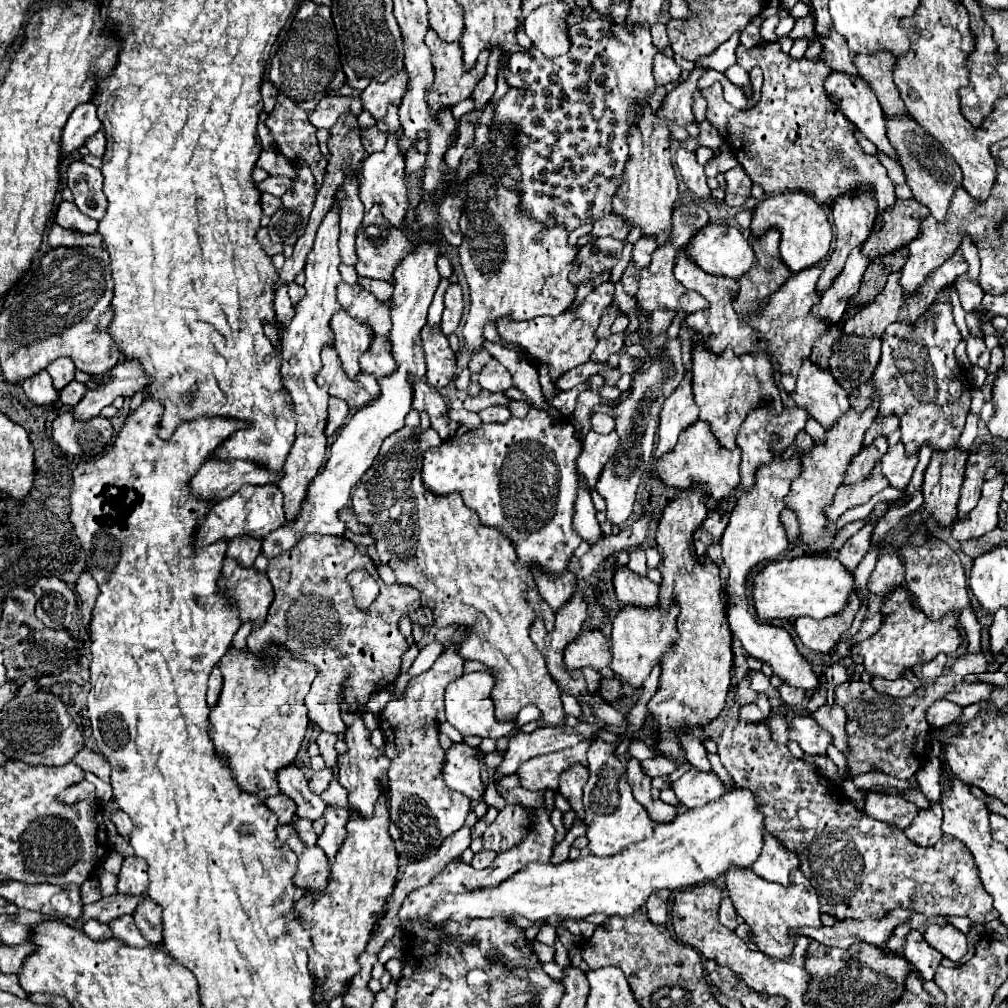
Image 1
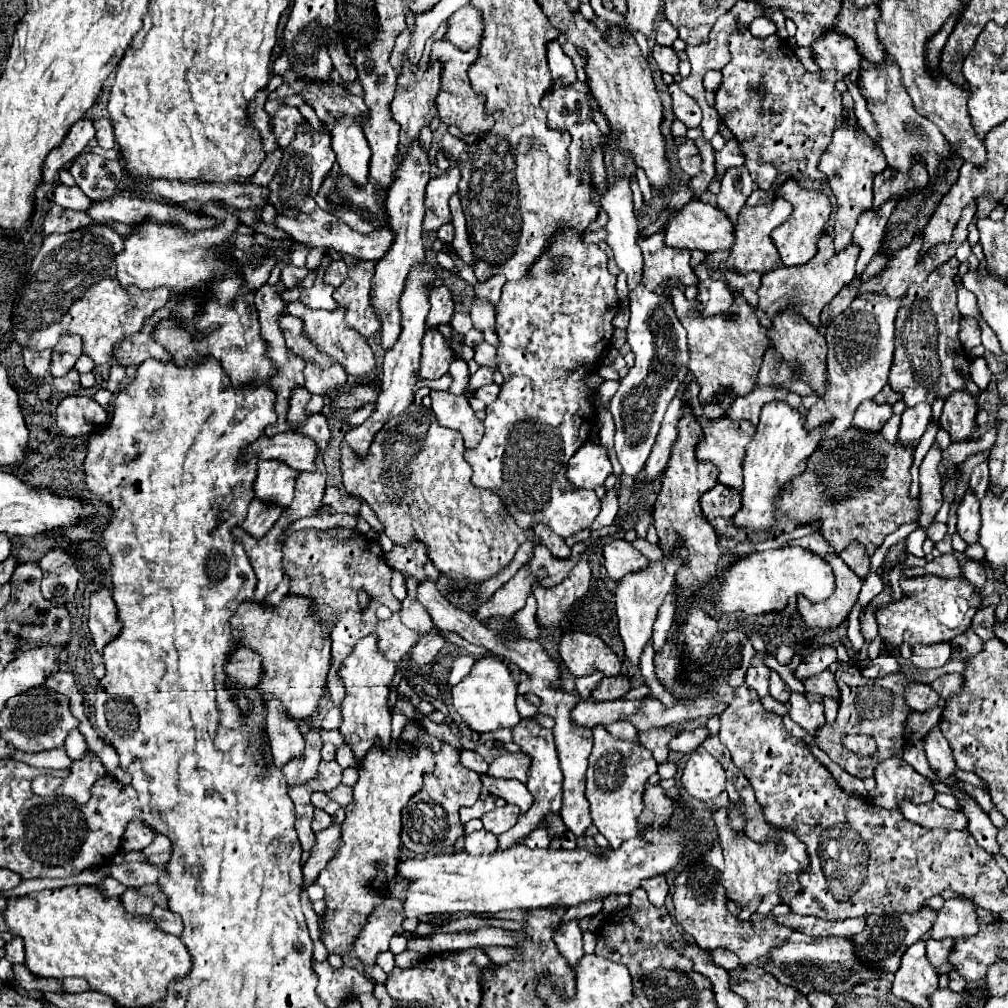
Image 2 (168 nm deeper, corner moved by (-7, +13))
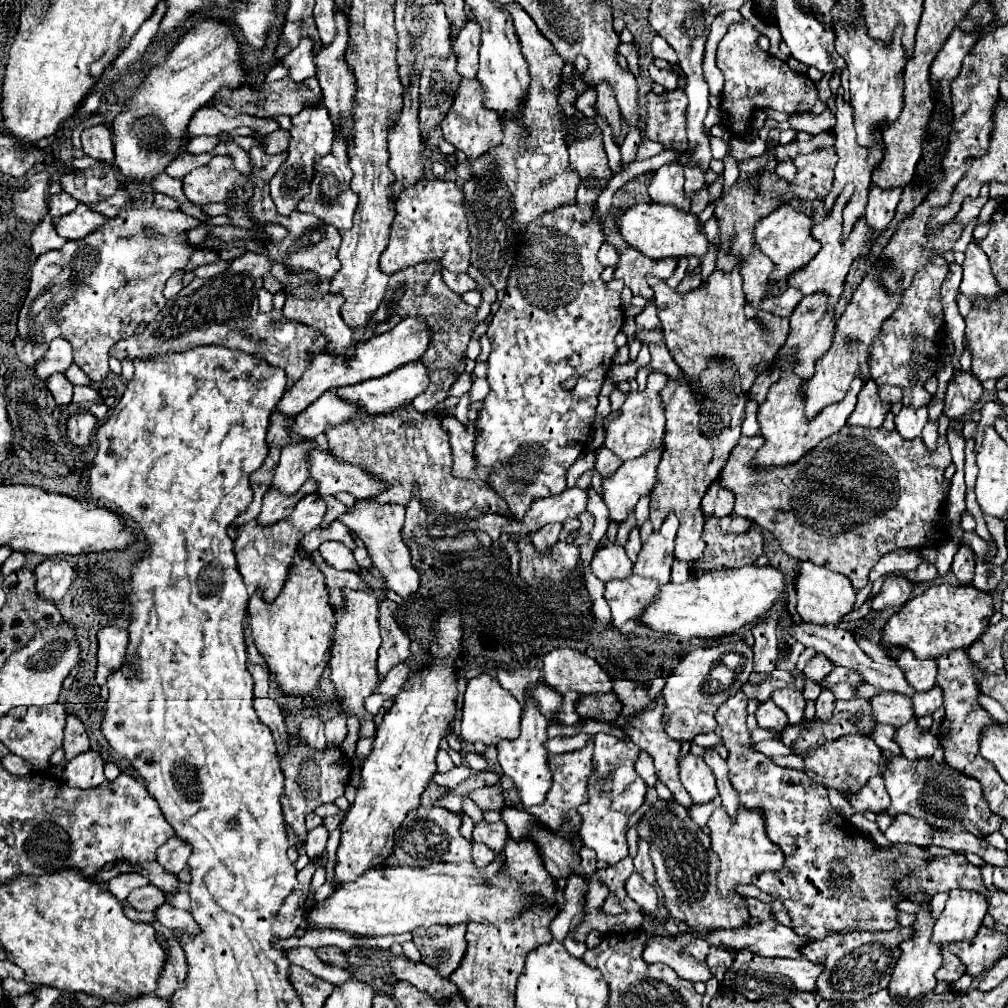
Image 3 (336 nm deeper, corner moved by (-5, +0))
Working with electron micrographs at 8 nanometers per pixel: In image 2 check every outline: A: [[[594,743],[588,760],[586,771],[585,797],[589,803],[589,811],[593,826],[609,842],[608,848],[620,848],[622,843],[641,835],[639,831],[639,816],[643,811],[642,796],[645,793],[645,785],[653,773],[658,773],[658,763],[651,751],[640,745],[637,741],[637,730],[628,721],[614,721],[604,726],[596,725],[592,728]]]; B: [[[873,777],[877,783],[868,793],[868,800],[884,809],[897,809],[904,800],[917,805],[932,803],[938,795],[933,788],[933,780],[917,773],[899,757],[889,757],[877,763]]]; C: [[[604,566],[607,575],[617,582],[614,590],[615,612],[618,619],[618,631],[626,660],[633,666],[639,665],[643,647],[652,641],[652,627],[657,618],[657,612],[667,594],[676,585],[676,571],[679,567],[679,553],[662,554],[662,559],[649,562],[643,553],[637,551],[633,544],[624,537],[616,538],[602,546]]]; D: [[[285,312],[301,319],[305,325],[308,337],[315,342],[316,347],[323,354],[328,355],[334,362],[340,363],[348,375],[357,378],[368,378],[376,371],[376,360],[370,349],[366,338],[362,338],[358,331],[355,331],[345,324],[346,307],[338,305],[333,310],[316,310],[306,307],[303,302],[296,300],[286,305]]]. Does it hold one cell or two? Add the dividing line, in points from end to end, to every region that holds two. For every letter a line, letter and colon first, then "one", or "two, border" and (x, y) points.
A: two, border (602, 727), (614, 736), (637, 742)
B: one
C: two, border (650, 562), (639, 570), (625, 574), (617, 582)
D: one

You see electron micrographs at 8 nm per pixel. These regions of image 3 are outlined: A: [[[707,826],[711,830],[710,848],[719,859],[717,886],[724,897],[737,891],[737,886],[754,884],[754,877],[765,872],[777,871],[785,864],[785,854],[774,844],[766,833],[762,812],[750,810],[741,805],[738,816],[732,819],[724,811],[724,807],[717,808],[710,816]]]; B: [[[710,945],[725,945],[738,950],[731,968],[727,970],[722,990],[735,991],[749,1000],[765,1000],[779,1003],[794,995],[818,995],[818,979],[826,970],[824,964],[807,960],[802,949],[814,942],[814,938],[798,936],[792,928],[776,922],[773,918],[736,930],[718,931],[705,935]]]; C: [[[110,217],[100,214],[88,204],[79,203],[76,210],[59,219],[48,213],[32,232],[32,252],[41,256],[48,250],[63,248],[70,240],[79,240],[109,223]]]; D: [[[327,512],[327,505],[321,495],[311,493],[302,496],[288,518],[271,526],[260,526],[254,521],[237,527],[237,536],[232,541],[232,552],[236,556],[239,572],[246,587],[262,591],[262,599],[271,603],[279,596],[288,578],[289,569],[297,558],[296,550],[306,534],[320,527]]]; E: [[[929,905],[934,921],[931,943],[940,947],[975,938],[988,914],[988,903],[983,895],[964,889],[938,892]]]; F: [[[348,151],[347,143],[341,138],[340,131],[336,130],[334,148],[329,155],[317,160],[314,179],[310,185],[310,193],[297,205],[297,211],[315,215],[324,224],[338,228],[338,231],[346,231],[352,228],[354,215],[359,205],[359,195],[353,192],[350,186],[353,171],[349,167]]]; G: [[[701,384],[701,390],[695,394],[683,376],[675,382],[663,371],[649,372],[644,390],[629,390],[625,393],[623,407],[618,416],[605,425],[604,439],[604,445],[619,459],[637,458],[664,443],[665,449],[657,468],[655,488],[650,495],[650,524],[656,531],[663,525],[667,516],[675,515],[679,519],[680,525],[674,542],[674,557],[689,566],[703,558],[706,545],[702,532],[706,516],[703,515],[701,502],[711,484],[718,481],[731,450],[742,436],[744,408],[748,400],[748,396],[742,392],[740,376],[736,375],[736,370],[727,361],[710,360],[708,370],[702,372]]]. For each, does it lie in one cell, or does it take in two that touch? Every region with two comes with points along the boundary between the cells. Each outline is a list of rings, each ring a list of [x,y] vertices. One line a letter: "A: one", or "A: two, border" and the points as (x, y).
A: one
B: two, border (738, 951), (745, 948), (763, 956), (802, 957)
C: two, border (54, 219), (53, 223), (56, 231), (68, 240)
D: one
E: two, border (949, 893), (942, 912), (936, 918), (936, 921)
F: one
G: two, border (668, 378), (665, 387), (661, 391), (665, 409), (664, 442)

